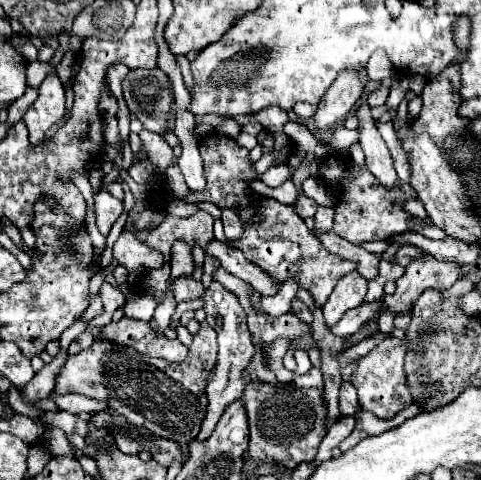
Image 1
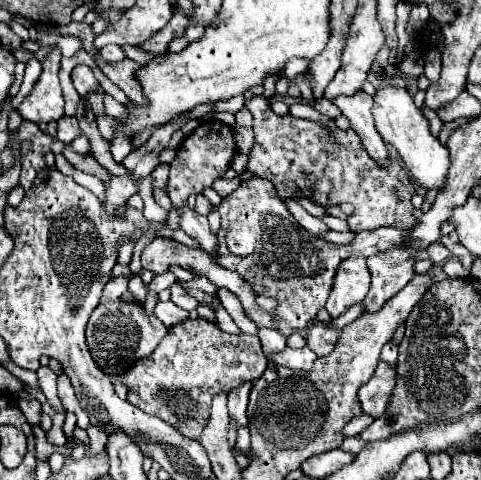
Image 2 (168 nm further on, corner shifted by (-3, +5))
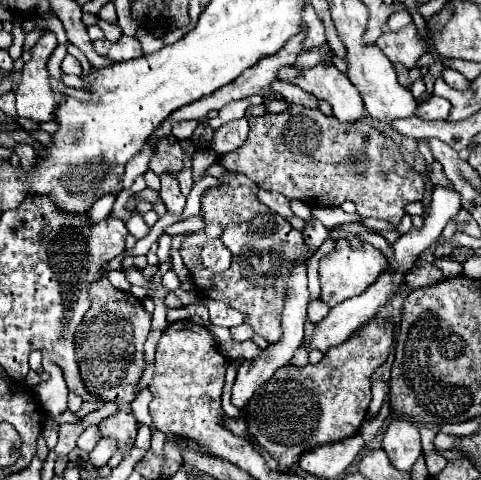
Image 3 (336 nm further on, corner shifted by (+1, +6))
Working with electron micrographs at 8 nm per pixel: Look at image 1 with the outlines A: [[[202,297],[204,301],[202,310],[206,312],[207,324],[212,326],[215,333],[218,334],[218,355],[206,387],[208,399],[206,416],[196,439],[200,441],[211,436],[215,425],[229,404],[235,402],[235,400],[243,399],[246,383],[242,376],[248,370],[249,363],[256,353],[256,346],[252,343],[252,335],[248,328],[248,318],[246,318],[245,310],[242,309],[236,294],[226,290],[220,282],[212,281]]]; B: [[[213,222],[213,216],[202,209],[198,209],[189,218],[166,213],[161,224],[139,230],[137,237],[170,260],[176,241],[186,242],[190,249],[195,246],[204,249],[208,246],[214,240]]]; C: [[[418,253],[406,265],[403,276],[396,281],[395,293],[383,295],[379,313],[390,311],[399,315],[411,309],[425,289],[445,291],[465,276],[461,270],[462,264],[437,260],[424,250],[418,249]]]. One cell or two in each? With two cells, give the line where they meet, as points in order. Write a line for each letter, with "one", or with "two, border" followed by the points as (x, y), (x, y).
A: one
B: one
C: one

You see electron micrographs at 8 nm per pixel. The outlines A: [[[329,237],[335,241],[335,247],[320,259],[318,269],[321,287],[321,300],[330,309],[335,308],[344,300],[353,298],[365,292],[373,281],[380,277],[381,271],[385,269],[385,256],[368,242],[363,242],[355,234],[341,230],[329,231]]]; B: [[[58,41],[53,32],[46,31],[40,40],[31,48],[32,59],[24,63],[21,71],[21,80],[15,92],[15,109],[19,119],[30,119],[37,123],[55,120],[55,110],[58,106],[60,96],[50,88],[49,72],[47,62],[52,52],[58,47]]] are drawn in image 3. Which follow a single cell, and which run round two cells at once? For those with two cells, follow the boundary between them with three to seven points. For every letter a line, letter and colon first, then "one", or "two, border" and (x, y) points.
A: one
B: one

